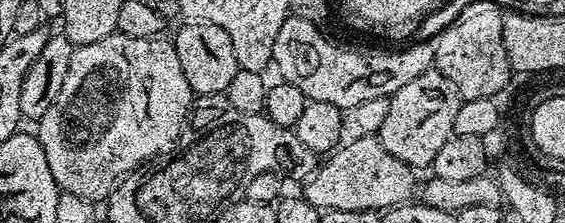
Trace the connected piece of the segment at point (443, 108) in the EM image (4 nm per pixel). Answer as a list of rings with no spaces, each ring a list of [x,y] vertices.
[[[426,90],[412,97],[395,101],[385,116],[380,128],[380,147],[412,170],[425,168],[437,160],[437,155],[445,148],[445,143],[453,136],[453,127],[459,120],[459,100],[456,95],[444,96],[441,92]]]

